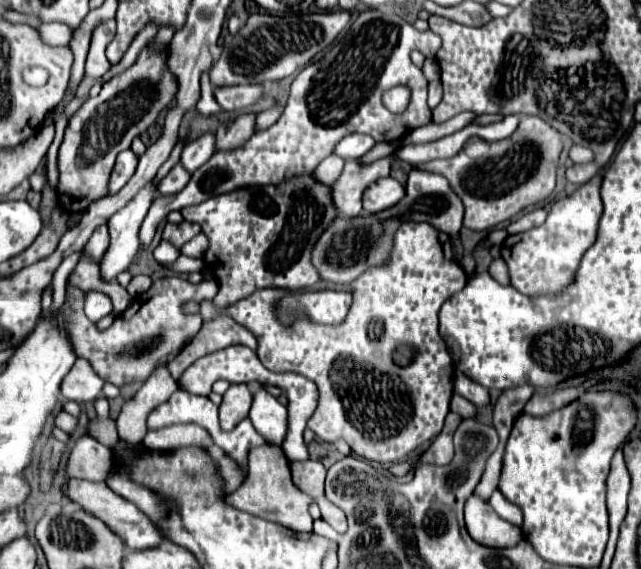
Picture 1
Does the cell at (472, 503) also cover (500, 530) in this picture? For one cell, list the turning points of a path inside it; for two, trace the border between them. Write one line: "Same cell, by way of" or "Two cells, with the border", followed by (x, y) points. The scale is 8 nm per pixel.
Same cell, by way of (486, 517)

